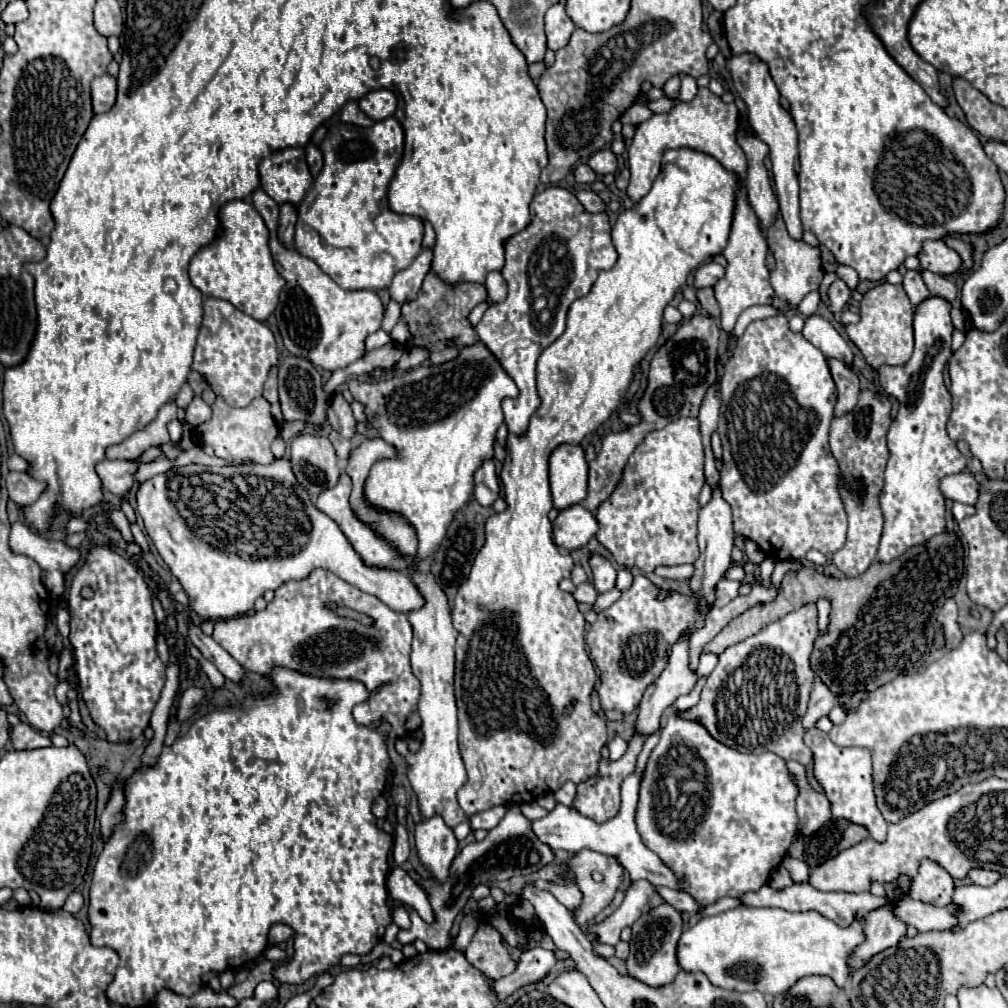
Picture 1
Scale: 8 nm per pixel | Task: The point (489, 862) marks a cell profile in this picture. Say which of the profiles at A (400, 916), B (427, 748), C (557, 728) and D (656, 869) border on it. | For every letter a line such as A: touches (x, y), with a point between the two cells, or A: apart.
A: touches (410, 921)
B: apart
C: touches (513, 803)
D: touches (538, 838)

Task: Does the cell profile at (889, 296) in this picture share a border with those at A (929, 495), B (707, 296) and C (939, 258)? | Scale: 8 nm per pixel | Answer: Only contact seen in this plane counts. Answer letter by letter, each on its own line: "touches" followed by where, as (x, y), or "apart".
A: touches (912, 350)
B: apart
C: apart

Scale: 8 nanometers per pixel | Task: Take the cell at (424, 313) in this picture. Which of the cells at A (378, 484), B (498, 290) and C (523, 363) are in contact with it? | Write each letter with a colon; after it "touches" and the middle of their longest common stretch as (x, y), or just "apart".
A: touches (455, 357)
B: touches (486, 290)
C: touches (476, 333)

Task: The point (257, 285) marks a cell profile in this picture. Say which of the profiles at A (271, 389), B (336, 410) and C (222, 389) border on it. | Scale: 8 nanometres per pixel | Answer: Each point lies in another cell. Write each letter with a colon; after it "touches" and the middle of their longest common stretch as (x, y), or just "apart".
A: apart
B: apart
C: touches (236, 308)

